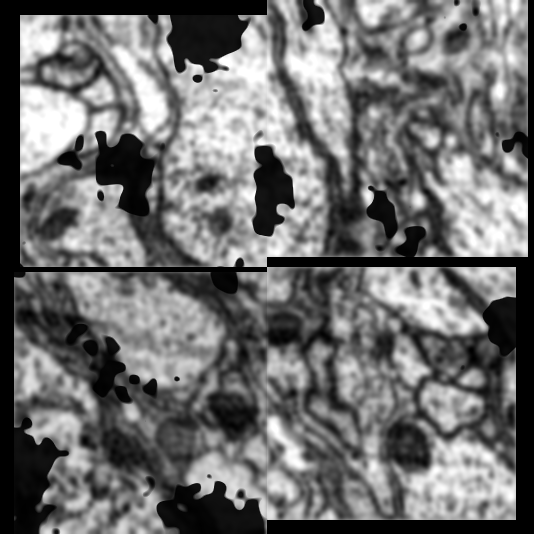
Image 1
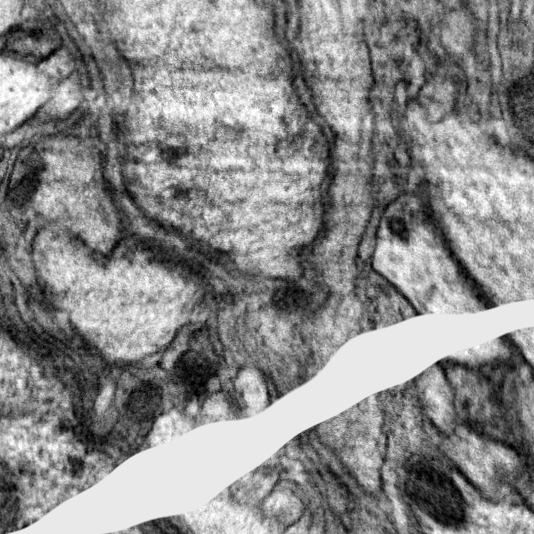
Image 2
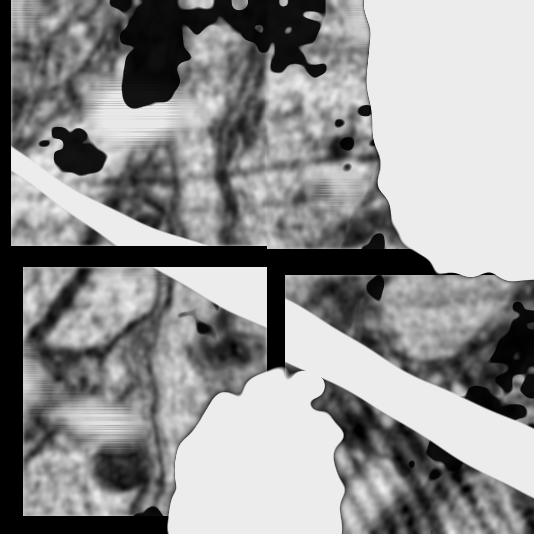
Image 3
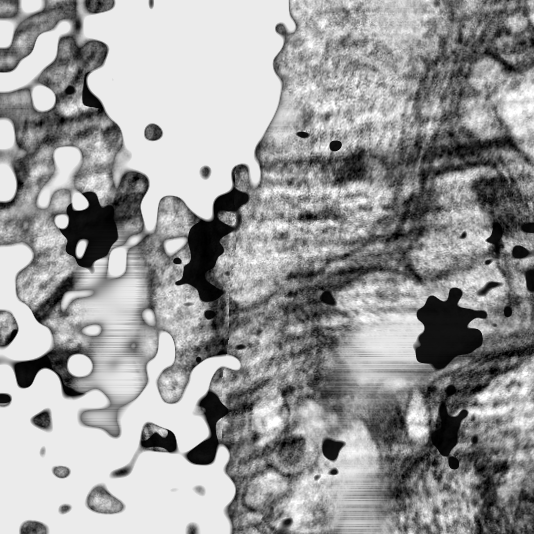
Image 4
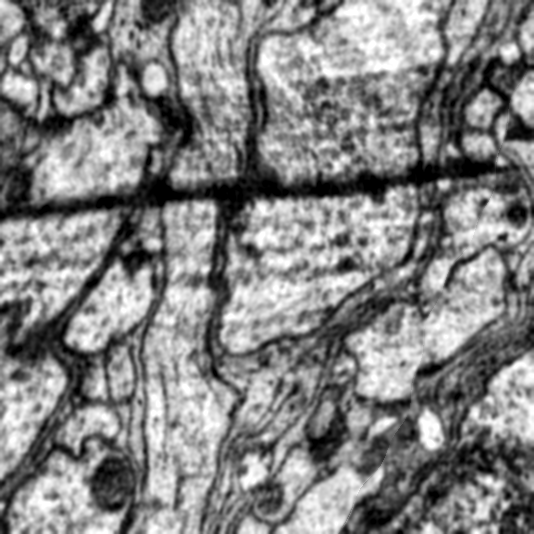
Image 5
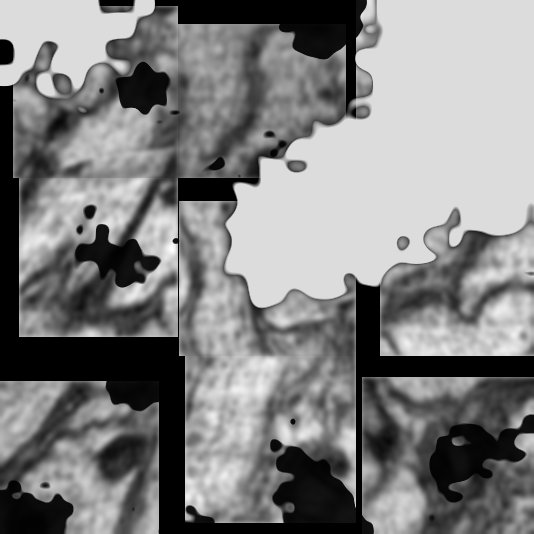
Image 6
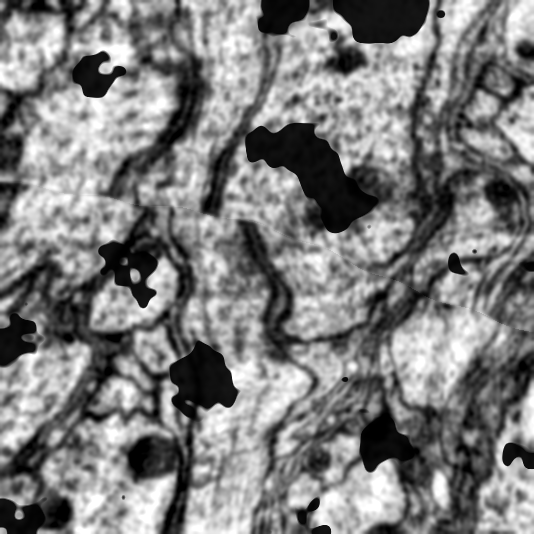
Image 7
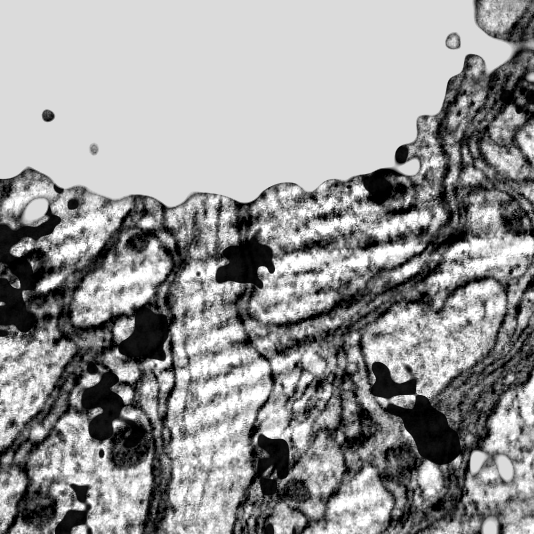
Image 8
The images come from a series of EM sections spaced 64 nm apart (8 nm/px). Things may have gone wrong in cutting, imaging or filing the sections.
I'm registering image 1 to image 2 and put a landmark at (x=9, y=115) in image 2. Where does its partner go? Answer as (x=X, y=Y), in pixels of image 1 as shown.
(x=37, y=156)

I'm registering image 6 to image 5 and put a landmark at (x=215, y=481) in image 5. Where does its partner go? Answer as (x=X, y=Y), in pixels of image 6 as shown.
(x=263, y=424)

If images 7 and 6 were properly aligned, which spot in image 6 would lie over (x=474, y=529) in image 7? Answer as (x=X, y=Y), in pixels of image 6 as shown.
(x=496, y=493)

